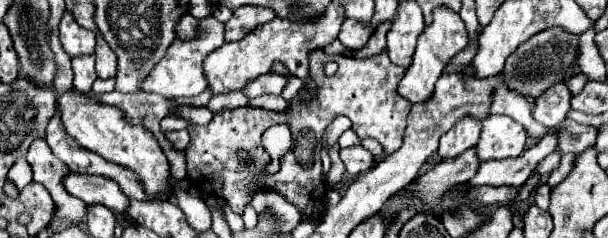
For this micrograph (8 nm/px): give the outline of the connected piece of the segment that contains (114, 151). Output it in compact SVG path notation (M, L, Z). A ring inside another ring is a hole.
M75 89L57 97L57 109L61 113L67 133L71 137L75 137L81 147L91 149L97 155L101 155L103 159L119 163L119 165L135 171L141 177L147 195L151 195L151 197L161 195L163 199L167 199L171 195L173 181L171 181L171 173L169 173L169 163L167 163L167 157L161 151L155 135L149 129L145 129L143 125L131 125L125 119L125 113L121 109L103 105L103 103L99 103L99 99L95 95L85 95Z

